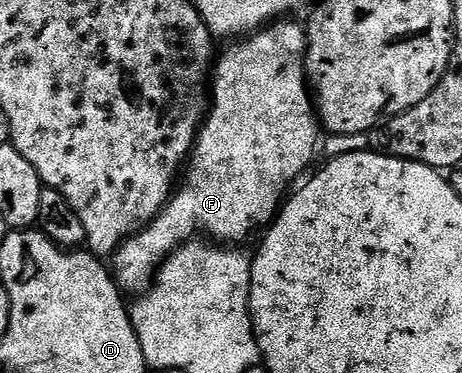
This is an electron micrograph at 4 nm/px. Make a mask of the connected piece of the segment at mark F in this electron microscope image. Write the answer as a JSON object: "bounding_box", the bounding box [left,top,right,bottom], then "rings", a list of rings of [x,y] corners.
{"bounding_box":[112,19,320,294],"rings":[[[279,19],[256,33],[227,44],[230,46],[223,51],[222,58],[220,53],[213,62],[208,112],[198,136],[194,138],[180,187],[173,190],[170,200],[153,221],[143,225],[138,232],[131,233],[129,239],[112,254],[114,282],[123,294],[145,293],[163,261],[174,250],[199,235],[214,243],[242,243],[238,241],[244,240],[257,225],[269,226],[278,216],[288,190],[295,184],[293,181],[313,163],[314,152],[318,149],[320,122],[308,94],[306,30],[301,24],[290,20],[294,19]]]}

